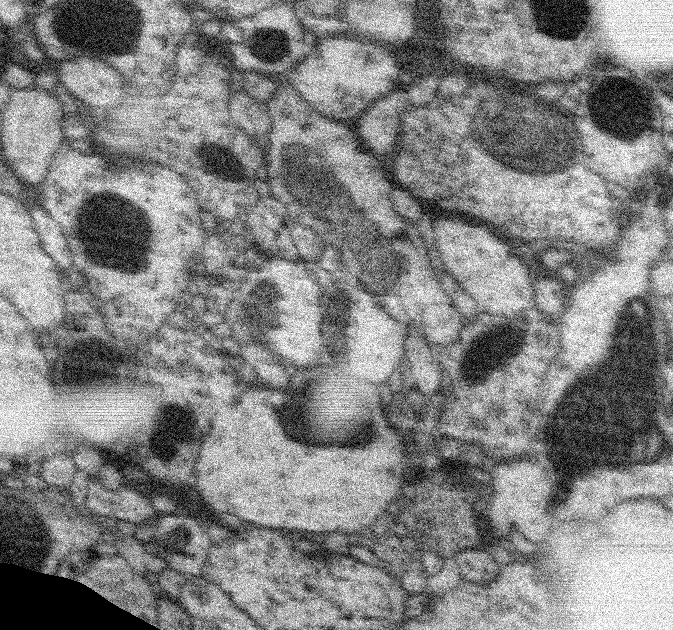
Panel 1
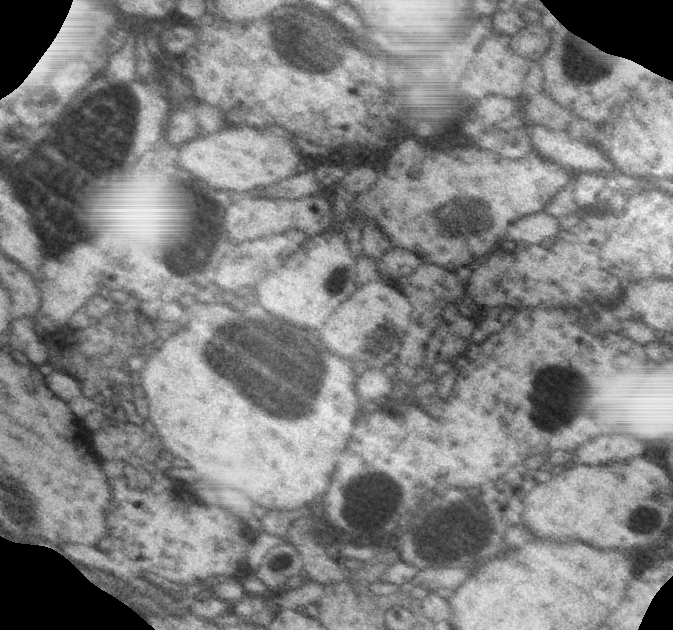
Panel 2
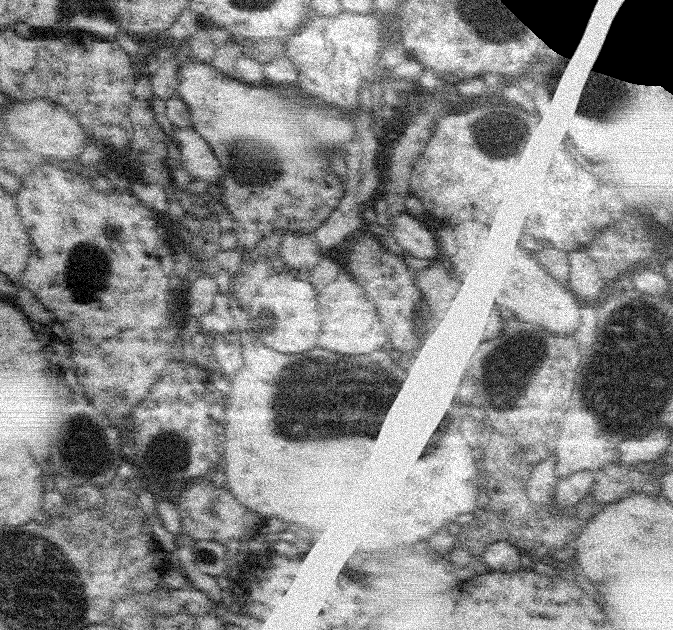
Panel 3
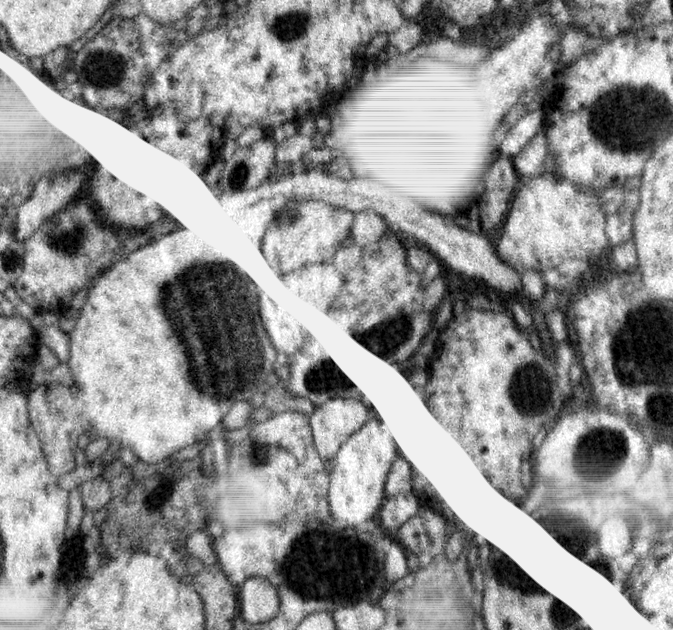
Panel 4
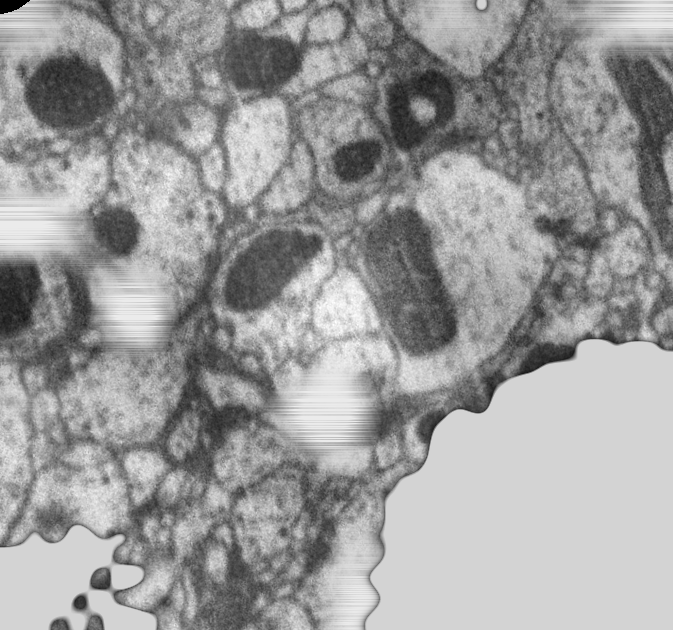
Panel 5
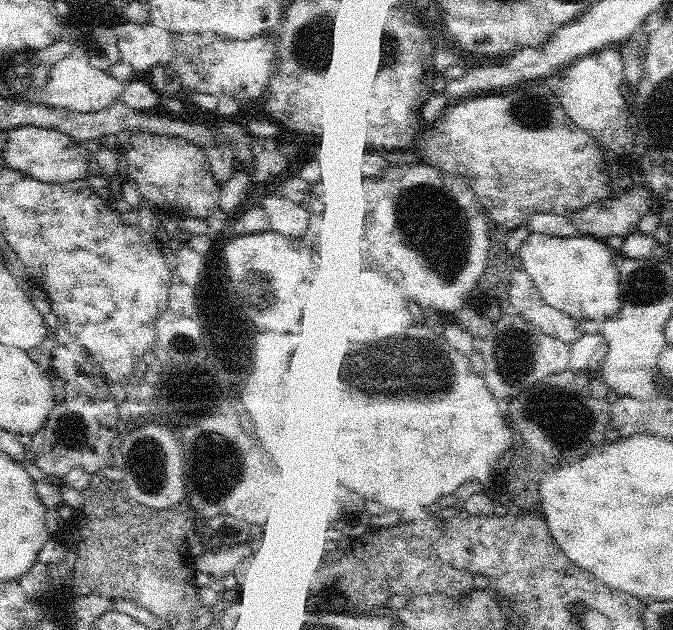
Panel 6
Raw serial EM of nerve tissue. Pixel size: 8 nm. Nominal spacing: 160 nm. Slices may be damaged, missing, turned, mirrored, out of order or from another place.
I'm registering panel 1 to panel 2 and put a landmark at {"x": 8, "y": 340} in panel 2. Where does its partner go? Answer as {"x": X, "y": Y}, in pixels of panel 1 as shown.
{"x": 540, "y": 565}

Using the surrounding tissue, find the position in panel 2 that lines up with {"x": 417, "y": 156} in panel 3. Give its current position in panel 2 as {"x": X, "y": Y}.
{"x": 360, "y": 110}

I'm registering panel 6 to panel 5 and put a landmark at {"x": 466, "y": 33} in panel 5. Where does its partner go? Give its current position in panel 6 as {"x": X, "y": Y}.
{"x": 591, "y": 504}

